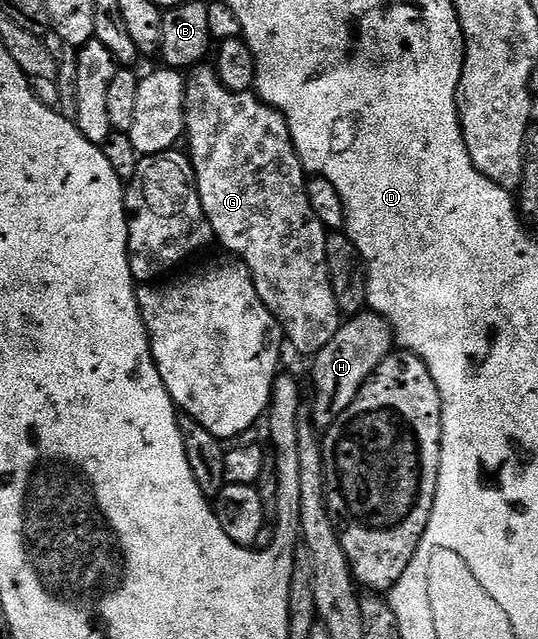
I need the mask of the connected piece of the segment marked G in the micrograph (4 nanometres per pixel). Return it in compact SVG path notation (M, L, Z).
M197 65L187 72L184 84L184 130L186 132L186 144L188 143L186 154L192 161L192 172L196 174L196 192L202 201L204 218L212 227L213 236L218 240L218 243L220 239L221 245L226 250L233 251L236 254L233 256L248 268L256 286L258 297L272 310L273 317L282 324L282 331L287 342L289 339L300 351L315 353L322 350L340 332L342 326L342 312L334 297L334 289L328 276L326 245L328 244L329 232L321 219L314 213L314 209L310 209L306 190L306 168L301 163L300 156L296 153L296 147L288 132L288 123L283 115L275 107L268 106L259 95L252 91L230 91L223 87L211 66Z

